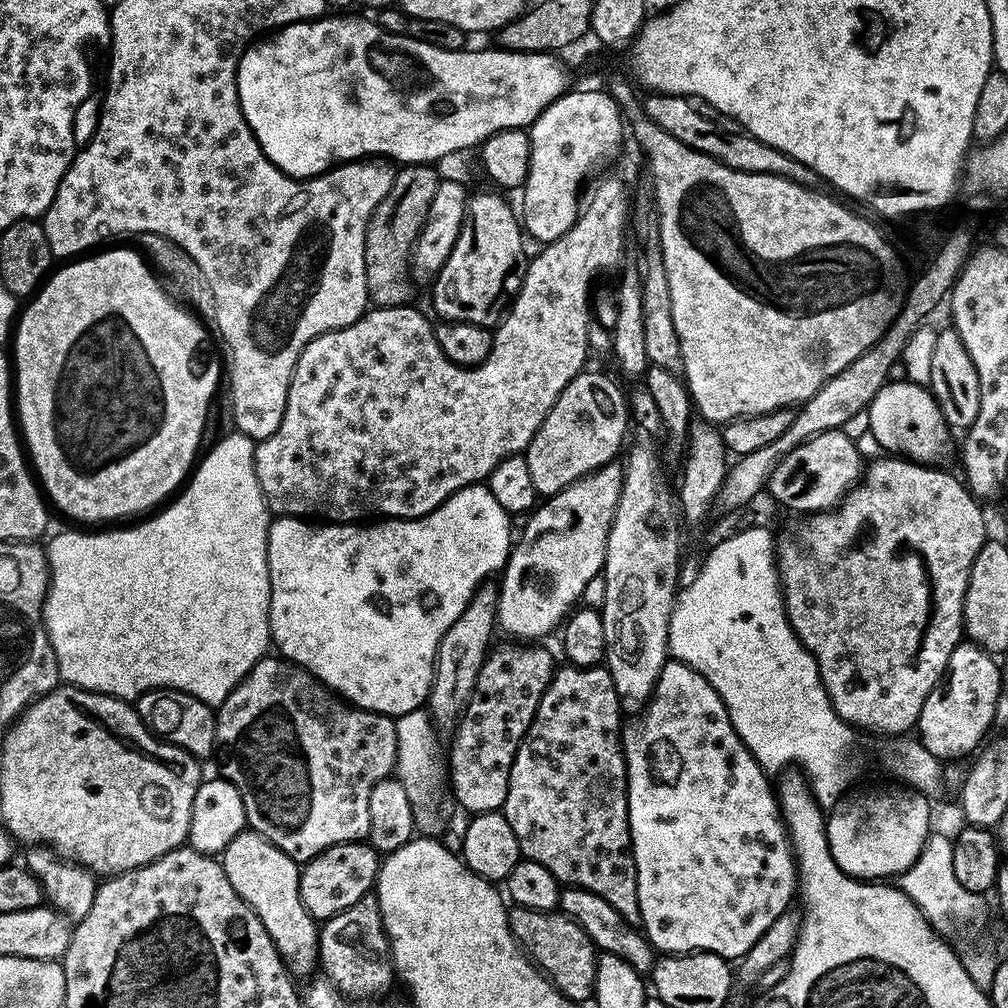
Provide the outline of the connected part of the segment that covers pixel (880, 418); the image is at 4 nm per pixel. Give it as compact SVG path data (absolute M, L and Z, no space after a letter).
M890 382L874 398L866 413L866 421L872 427L872 436L885 448L885 453L895 454L925 466L935 465L948 452L952 436L948 419L944 417L940 403L927 387L903 382Z

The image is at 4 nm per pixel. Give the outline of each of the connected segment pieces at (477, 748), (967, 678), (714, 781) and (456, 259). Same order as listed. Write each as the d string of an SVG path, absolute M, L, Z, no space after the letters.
M508 642L505 648L497 647L495 651L489 655L482 666L482 674L478 674L478 682L476 683L476 692L472 695L472 700L468 703L468 709L464 711L460 717L452 740L452 792L456 795L456 800L465 808L466 811L472 812L473 817L485 816L488 812L500 812L506 806L506 794L510 794L510 774L514 770L514 758L518 754L518 750L522 746L522 742L526 738L526 734L530 730L530 726L534 722L534 718L538 714L538 706L546 690L550 686L550 682L555 678L558 671L558 663L547 652L546 649L540 648L544 646L533 646L528 642Z
M961 642L958 650L954 650L954 658L950 658L943 680L930 698L926 698L926 706L922 706L918 725L918 739L934 758L948 762L959 756L971 757L989 739L988 731L996 724L998 698L1006 682L996 660L993 653L971 642Z
M669 662L665 666L663 674L660 676L660 683L656 685L655 693L647 705L644 717L637 724L632 724L623 729L622 743L624 745L624 756L628 760L628 809L630 810L630 826L632 827L632 853L636 856L636 869L638 870L638 898L640 899L640 919L642 921L643 931L646 933L646 939L653 948L664 954L687 954L690 952L712 952L715 956L722 957L723 960L729 962L743 961L744 957L750 954L750 950L754 950L754 946L758 946L758 942L766 934L766 930L770 930L770 926L774 926L774 922L778 922L778 918L782 918L793 907L792 899L798 896L798 861L790 839L790 833L782 819L782 809L778 803L777 793L774 791L774 784L771 784L769 773L750 754L750 750L742 742L742 738L738 738L738 734L734 730L734 722L728 713L728 707L722 702L722 698L714 690L714 686L710 686L710 682L702 674L698 674L689 666L689 664L681 664L679 662Z
M484 192L481 196L473 195L468 201L468 213L462 226L462 234L458 234L458 242L441 270L435 277L436 293L432 296L432 304L441 317L441 321L449 324L469 324L491 329L499 325L502 317L511 309L513 300L520 295L524 285L524 276L528 272L530 255L524 249L526 233L522 227L521 217L503 200L492 192Z

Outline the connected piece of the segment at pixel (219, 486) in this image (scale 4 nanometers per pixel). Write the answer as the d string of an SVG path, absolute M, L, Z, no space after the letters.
M234 432L232 436L224 439L208 457L206 456L199 461L187 487L163 511L156 514L161 516L153 515L148 518L153 520L148 520L137 528L124 528L121 532L104 532L108 530L64 532L61 536L53 538L52 545L47 545L50 587L48 600L44 604L44 623L48 625L48 637L54 646L54 654L58 658L60 679L65 685L81 688L87 692L97 692L99 696L113 696L115 700L129 702L139 701L140 697L147 692L161 690L185 692L206 702L214 710L219 710L226 702L226 698L230 698L230 694L234 694L237 686L252 673L254 666L258 666L260 661L269 655L273 643L270 626L272 583L268 561L268 532L272 528L274 517L268 510L268 503L265 502L262 494L262 486L258 482L256 444L248 436Z

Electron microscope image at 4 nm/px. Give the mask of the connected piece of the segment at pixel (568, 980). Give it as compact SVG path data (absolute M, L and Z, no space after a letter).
M513 907L509 911L508 921L520 947L528 953L532 963L552 981L553 986L564 997L574 1001L577 1006L584 1006L587 1000L589 1003L595 997L596 979L598 978L598 949L596 944L586 934L586 930L582 930L582 926L578 926L578 922L574 922L569 916L565 916L559 911L535 912L534 910L518 907Z

